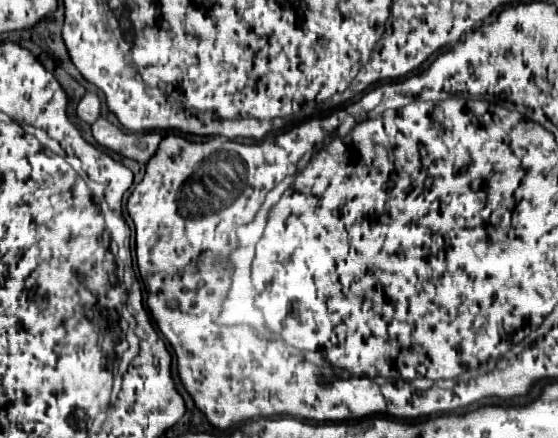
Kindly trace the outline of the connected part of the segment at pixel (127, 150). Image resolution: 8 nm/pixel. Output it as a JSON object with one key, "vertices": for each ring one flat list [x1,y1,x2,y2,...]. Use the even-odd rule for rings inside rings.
{"vertices":[[98,118,92,124,92,136,100,146,110,148,110,150,114,150,126,158,132,158,136,162,142,162,142,164,146,164,154,156,154,152,158,150,158,144,162,140,162,136,158,132,120,130,106,118]]}

